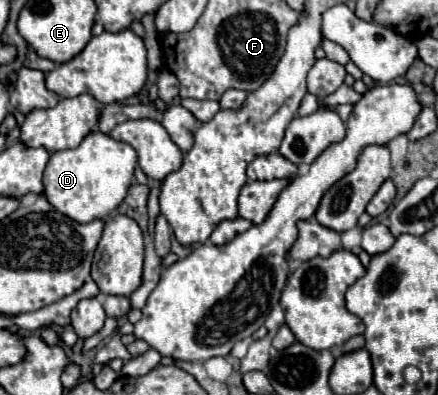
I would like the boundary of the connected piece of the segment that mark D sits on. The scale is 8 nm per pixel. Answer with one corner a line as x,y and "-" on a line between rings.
91,131
77,149
57,151
49,157
43,173
47,201
69,215
77,223
89,223
93,219
105,219
109,211
117,209
125,199
129,185
133,183
133,169
137,167
137,153
131,145
115,141
111,135

